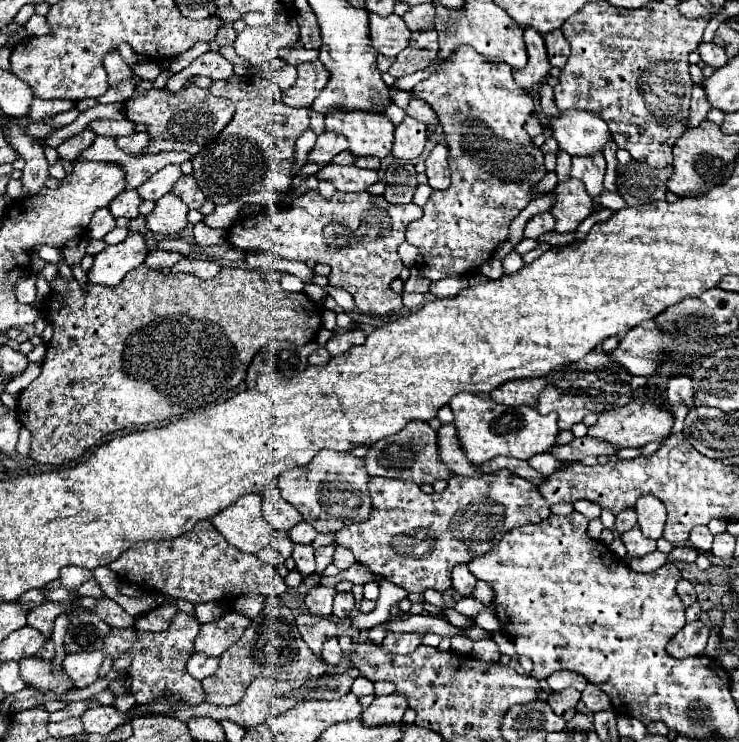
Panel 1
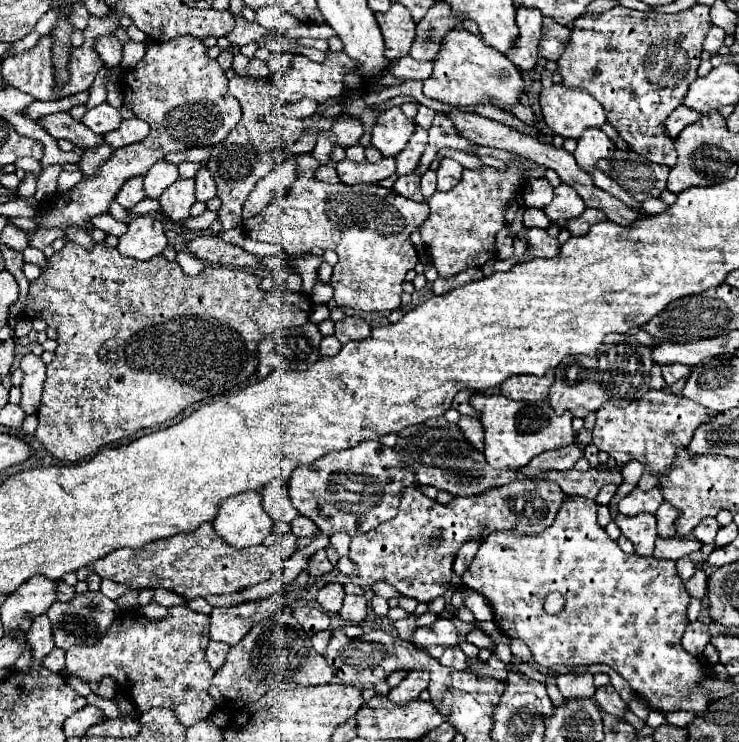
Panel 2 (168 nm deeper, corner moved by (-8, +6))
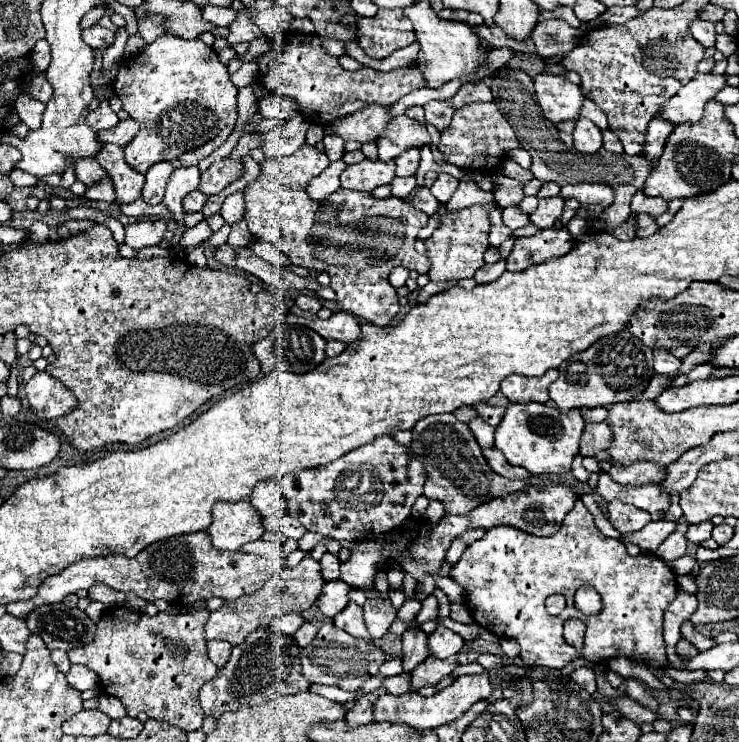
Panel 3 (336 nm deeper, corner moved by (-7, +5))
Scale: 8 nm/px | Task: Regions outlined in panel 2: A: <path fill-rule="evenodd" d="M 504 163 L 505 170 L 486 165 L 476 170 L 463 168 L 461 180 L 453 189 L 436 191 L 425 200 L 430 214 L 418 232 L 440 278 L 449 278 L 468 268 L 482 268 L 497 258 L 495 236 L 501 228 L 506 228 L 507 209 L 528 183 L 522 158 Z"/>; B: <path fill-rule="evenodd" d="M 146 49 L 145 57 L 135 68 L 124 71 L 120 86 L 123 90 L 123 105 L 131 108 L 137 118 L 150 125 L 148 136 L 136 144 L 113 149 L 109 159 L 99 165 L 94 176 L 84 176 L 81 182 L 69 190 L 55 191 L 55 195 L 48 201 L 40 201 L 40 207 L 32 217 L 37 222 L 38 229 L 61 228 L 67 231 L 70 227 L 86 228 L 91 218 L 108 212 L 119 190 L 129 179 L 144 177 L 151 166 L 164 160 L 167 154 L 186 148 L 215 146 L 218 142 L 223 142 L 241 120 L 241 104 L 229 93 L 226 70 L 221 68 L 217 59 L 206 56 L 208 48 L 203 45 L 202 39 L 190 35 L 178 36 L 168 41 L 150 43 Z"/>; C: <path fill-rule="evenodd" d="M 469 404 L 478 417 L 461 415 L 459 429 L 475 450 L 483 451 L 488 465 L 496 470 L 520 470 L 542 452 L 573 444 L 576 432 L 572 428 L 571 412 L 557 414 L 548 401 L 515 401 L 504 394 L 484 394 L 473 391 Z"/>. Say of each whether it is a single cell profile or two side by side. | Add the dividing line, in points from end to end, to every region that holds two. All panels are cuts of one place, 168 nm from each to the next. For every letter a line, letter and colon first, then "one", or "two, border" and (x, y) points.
A: one
B: one
C: two, border (478, 417), (483, 432), (482, 450)

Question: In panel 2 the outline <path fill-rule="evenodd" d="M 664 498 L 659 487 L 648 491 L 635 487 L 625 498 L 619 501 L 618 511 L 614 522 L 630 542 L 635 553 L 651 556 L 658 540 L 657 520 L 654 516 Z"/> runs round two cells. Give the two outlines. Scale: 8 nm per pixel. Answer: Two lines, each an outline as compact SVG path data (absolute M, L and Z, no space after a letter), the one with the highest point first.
M635 487L631 493L619 501L618 511L624 516L635 516L636 514L642 514L642 512L655 515L657 508L661 506L663 501L664 498L662 492L659 491L659 487L648 491L639 490Z
M642 512L635 516L617 514L614 522L620 528L630 542L633 543L635 553L642 556L651 556L655 549L655 541L658 540L656 516Z

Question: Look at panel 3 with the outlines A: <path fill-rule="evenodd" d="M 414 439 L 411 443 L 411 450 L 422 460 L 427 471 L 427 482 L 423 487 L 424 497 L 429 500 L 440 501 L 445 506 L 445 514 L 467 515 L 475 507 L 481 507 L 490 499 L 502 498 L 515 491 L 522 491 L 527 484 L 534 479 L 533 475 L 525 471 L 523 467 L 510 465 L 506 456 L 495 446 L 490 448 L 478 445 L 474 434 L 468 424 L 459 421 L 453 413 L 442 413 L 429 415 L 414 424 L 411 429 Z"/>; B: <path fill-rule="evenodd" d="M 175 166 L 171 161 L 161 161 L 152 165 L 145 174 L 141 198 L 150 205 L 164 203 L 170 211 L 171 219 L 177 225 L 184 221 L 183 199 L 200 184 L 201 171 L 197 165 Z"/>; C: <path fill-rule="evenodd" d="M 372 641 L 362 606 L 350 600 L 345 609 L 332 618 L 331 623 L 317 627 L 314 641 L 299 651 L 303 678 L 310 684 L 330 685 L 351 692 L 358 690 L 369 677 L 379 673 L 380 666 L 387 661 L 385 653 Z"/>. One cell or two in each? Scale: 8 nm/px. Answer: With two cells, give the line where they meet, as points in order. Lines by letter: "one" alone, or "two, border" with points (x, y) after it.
A: two, border (482, 447), (481, 453), (483, 457), (497, 474), (510, 479), (523, 479), (527, 483)
B: two, border (174, 168), (165, 184), (163, 202)
C: two, border (332, 622), (335, 626), (345, 630), (352, 636), (371, 642)

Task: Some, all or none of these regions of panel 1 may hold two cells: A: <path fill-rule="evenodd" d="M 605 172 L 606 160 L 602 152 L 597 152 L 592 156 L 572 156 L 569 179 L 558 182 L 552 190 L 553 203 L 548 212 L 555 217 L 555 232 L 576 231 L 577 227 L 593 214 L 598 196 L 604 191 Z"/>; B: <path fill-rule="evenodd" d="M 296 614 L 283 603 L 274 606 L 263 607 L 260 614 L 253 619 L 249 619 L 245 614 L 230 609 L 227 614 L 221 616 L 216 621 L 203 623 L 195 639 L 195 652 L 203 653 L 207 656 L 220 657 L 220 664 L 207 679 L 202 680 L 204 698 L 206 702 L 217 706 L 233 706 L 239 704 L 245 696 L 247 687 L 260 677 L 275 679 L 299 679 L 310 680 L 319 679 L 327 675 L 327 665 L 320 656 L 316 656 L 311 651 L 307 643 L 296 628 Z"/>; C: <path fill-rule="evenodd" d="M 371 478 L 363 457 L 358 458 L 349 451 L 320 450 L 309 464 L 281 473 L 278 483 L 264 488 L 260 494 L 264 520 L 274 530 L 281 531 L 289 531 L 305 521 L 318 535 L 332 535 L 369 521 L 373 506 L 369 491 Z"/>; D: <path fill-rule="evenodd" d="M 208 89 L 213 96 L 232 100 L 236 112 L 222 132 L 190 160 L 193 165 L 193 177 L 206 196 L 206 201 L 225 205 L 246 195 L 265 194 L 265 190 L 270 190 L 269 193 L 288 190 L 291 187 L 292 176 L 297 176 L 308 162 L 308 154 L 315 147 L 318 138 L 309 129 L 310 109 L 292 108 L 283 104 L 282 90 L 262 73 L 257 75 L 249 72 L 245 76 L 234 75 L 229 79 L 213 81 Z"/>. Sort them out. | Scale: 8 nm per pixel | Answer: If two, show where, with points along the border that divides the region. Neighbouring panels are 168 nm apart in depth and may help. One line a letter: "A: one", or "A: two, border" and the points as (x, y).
A: two, border (570, 177), (580, 179), (586, 192), (596, 200)
B: two, border (251, 619), (242, 634), (219, 656)
C: two, border (278, 483), (277, 487), (280, 495), (299, 513), (303, 520)
D: two, border (308, 130), (294, 143), (293, 167), (290, 170), (292, 175)

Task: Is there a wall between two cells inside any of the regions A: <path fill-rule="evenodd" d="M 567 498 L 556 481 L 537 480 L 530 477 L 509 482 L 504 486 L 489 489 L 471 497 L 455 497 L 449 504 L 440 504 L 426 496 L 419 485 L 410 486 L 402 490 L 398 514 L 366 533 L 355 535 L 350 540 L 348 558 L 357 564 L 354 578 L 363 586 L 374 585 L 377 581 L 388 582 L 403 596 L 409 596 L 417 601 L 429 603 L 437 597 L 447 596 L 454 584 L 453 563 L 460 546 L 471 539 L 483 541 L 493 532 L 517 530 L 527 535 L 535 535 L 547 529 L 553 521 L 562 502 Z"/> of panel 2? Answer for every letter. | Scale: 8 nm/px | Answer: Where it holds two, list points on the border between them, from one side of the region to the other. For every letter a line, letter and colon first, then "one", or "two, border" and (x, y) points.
A: one

